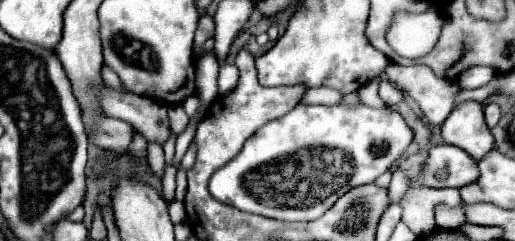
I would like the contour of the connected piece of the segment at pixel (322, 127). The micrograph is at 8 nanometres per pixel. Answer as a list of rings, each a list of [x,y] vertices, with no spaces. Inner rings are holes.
[[[296,105],[284,117],[270,121],[258,129],[242,147],[242,151],[222,169],[218,169],[208,185],[208,191],[224,205],[236,207],[246,213],[256,213],[262,217],[282,219],[282,221],[312,221],[318,219],[326,209],[330,209],[338,197],[348,193],[350,187],[376,181],[394,161],[406,151],[412,141],[412,131],[394,109],[376,111],[366,107],[366,111],[348,111],[342,105]],[[286,177],[294,179],[292,189],[286,189]]]

